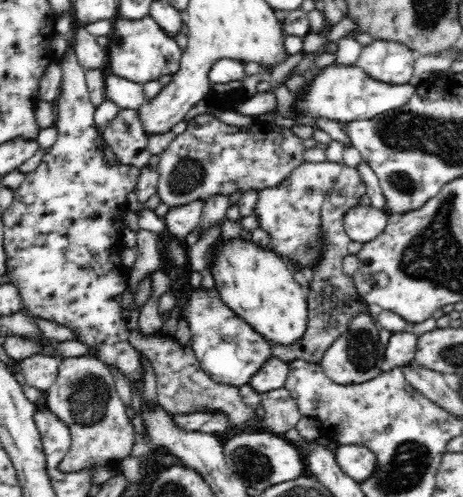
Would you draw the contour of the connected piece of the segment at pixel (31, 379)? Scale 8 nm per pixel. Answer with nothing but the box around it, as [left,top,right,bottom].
[18,354,63,391]

